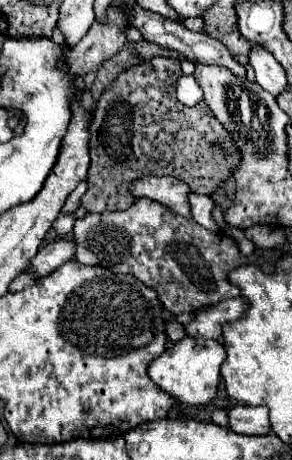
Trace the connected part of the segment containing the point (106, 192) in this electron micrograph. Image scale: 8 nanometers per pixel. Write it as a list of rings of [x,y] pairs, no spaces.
[[[154,57],[140,65],[134,65],[120,73],[108,89],[100,95],[94,117],[90,123],[90,169],[88,169],[88,191],[82,195],[80,205],[90,211],[122,211],[132,205],[128,185],[144,175],[170,175],[184,181],[194,193],[214,195],[222,189],[224,181],[238,163],[238,149],[230,133],[212,117],[212,111],[200,101],[194,107],[184,107],[176,101],[176,81],[182,75],[180,59]]]

